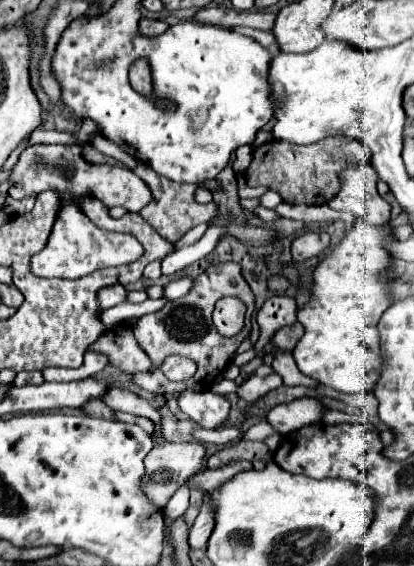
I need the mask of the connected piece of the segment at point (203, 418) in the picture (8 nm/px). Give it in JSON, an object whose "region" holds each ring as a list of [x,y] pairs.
{"region":[[[187,390],[179,396],[179,408],[201,428],[219,428],[229,416],[231,402],[213,392]]]}

